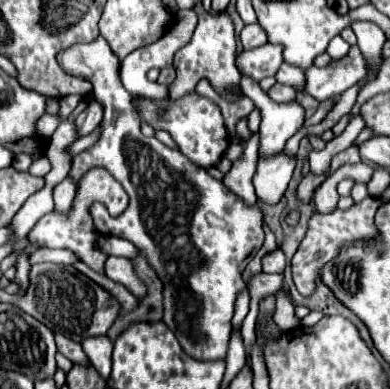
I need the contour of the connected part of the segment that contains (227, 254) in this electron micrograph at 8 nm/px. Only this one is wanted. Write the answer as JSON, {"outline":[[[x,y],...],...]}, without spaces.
{"outline":[[[97,36],[97,40],[89,44],[75,44],[73,48],[67,48],[57,54],[57,61],[61,68],[69,74],[81,76],[93,84],[93,98],[97,98],[105,106],[103,116],[103,134],[95,146],[81,152],[73,158],[71,176],[79,180],[89,168],[101,166],[113,174],[117,182],[125,188],[129,194],[129,206],[127,210],[111,218],[109,212],[101,202],[95,202],[91,206],[91,216],[95,222],[95,228],[99,234],[105,236],[119,236],[129,242],[133,242],[141,254],[149,260],[149,264],[155,268],[159,278],[165,284],[165,314],[163,322],[169,326],[171,332],[175,332],[181,348],[195,360],[213,362],[213,360],[225,360],[229,336],[231,336],[231,318],[235,314],[235,302],[237,296],[247,290],[247,284],[243,282],[241,274],[249,262],[251,256],[259,252],[263,246],[263,212],[257,204],[249,206],[243,200],[237,200],[229,188],[225,188],[223,182],[215,180],[207,170],[187,160],[179,150],[161,144],[155,137],[146,137],[139,130],[139,116],[135,114],[131,106],[131,94],[123,88],[119,72],[121,64],[117,54],[105,44],[103,36]]]}

